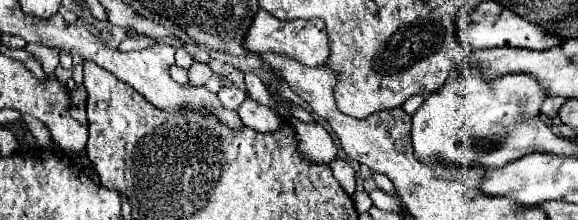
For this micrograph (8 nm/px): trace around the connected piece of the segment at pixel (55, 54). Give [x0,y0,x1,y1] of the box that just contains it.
[25,43,59,75]

